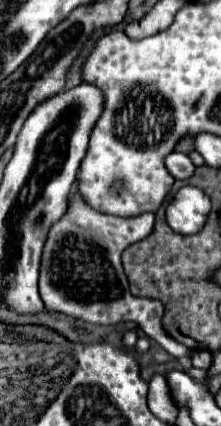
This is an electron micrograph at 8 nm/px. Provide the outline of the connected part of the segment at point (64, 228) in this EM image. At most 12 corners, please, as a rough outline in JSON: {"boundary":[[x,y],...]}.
{"boundary":[[76,191],[48,231],[40,297],[94,325],[136,321],[172,357],[164,307],[128,291],[122,251],[154,215],[94,211]]}

